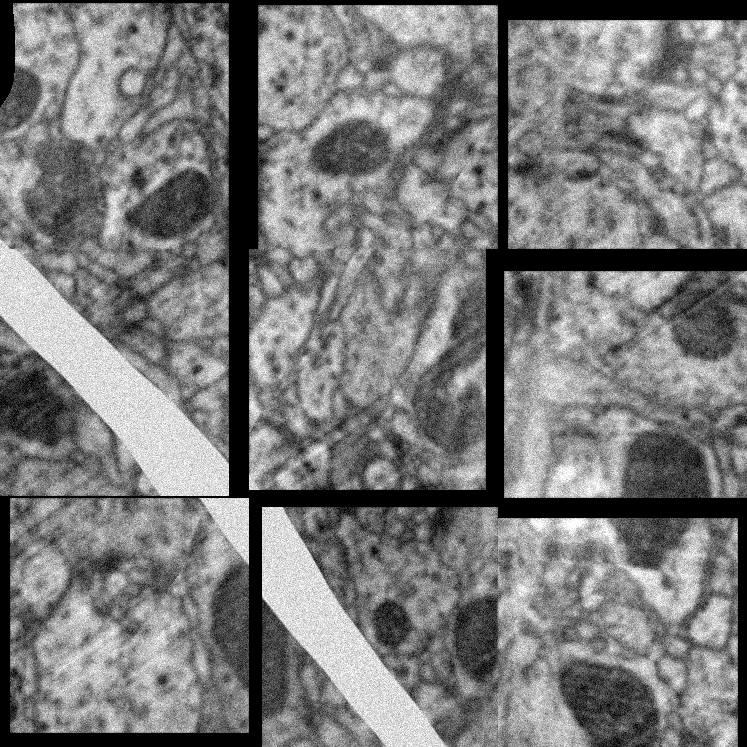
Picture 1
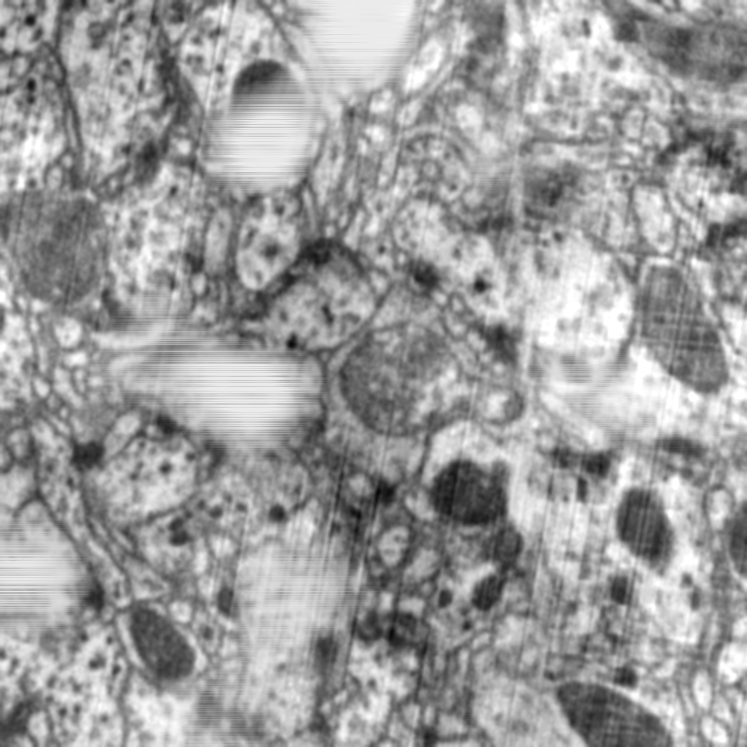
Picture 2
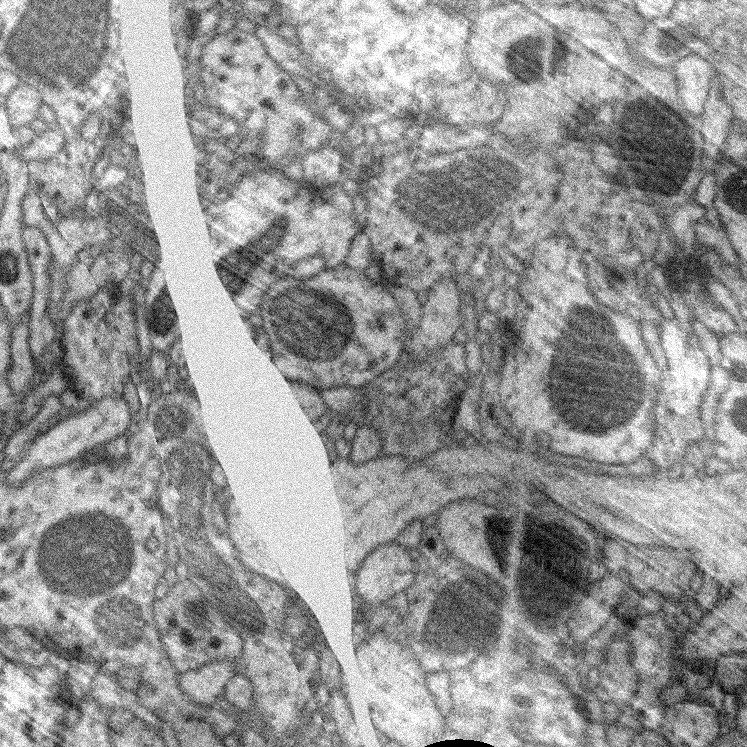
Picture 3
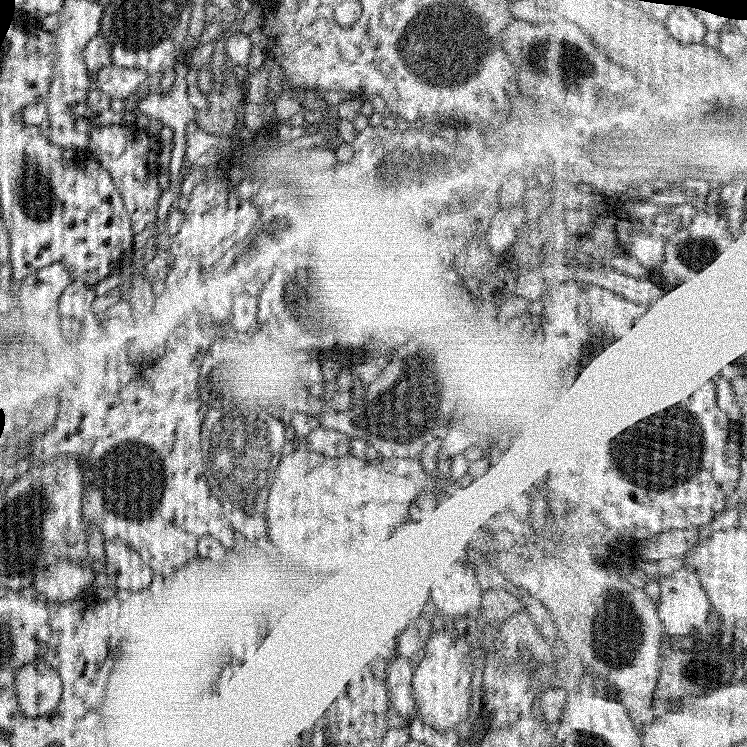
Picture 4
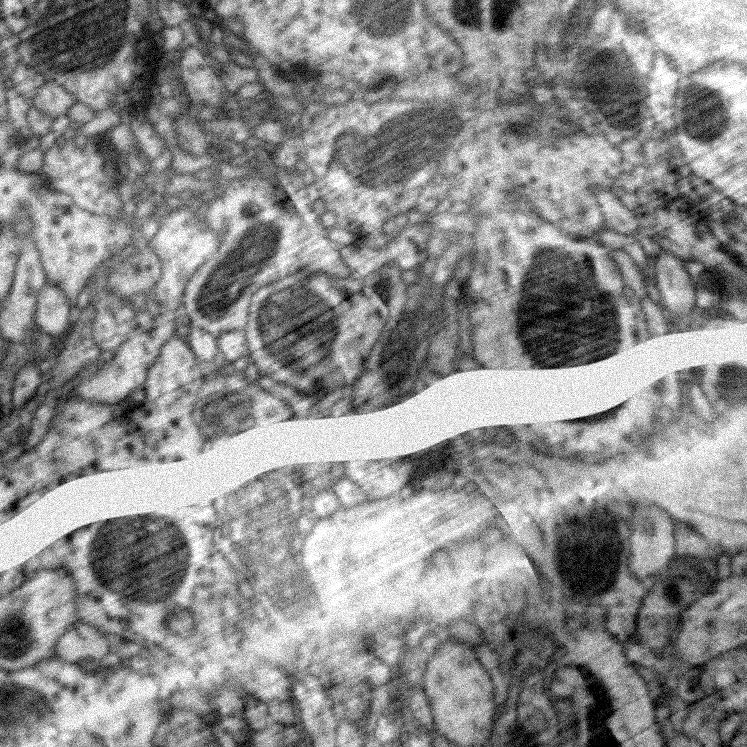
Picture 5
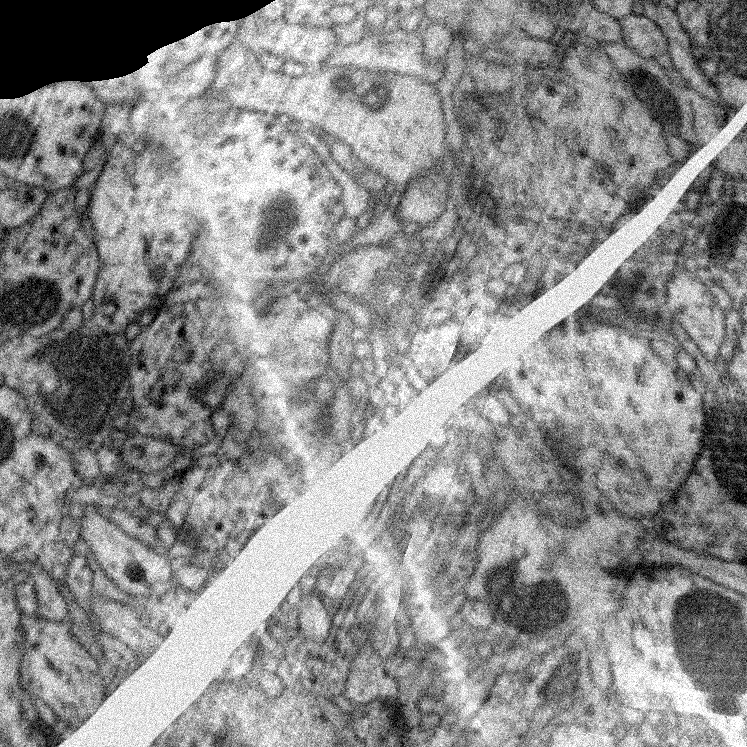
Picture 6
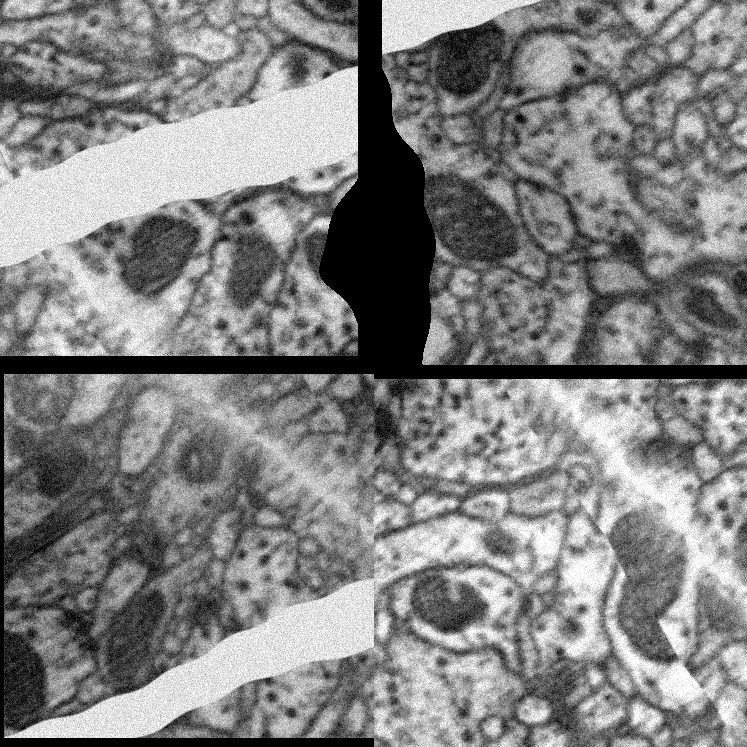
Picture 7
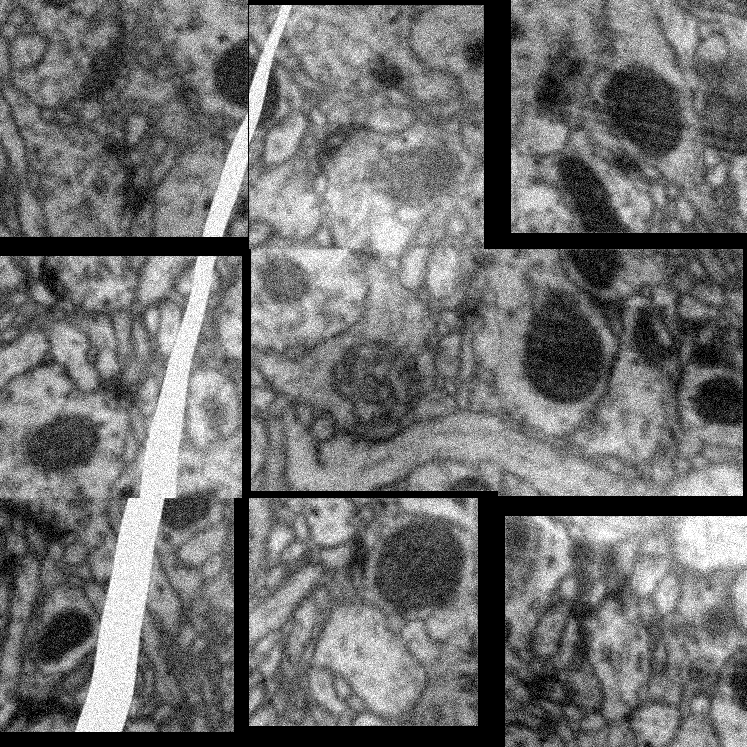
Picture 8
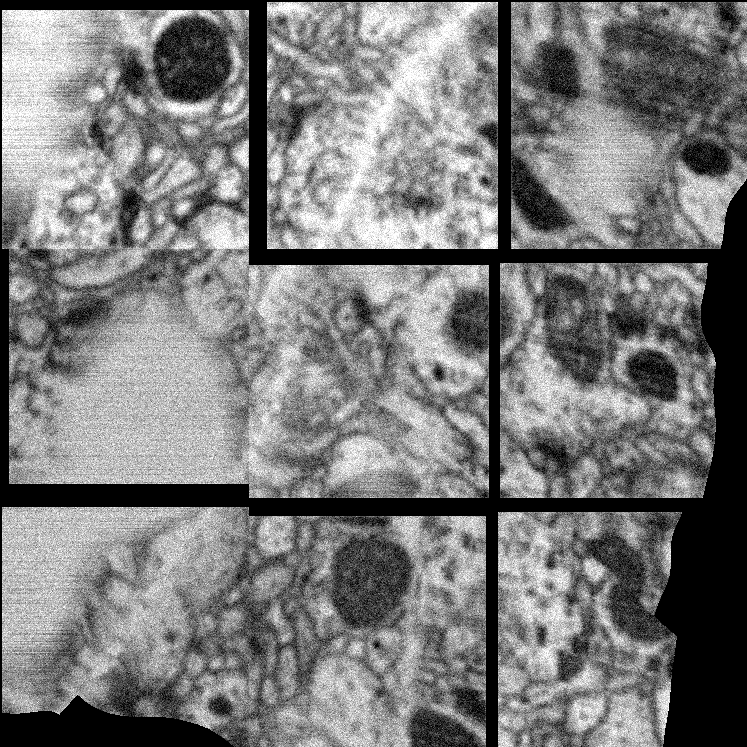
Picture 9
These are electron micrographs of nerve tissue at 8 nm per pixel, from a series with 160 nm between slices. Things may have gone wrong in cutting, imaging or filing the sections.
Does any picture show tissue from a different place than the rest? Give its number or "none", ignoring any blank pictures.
7

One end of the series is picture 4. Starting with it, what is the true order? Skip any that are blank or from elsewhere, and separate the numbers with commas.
4, 5, 3, 8, 9, 2, 6, 1

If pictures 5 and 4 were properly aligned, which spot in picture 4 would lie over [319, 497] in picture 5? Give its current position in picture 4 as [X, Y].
[312, 434]

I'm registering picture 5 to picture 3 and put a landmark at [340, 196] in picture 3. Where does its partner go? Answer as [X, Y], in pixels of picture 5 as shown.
[296, 162]

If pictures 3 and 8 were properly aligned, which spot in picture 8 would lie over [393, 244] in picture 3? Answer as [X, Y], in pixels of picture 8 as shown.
[342, 216]

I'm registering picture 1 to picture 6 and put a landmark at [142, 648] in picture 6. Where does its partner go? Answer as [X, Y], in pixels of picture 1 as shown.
[47, 491]

